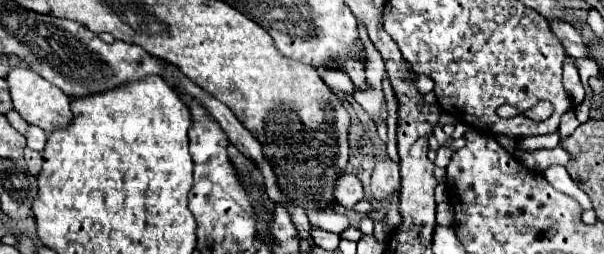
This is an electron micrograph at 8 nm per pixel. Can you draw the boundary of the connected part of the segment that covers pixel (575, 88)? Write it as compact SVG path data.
M566 55L566 59L564 59L564 79L562 79L562 83L564 83L566 93L568 93L570 99L574 101L574 105L580 105L580 103L584 101L584 97L586 97L586 91L584 91L584 87L582 87L582 83L580 83L578 69L576 69L574 63L570 63L570 61L574 61L574 59Z

